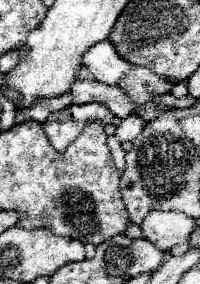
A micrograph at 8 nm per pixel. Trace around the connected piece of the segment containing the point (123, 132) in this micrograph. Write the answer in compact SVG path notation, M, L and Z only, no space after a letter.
M130 115L128 119L120 121L116 125L116 131L114 131L114 135L120 141L120 145L128 143L128 141L134 141L134 137L138 137L138 133L144 129L144 123L146 123L146 119L142 115L134 115L134 117Z

